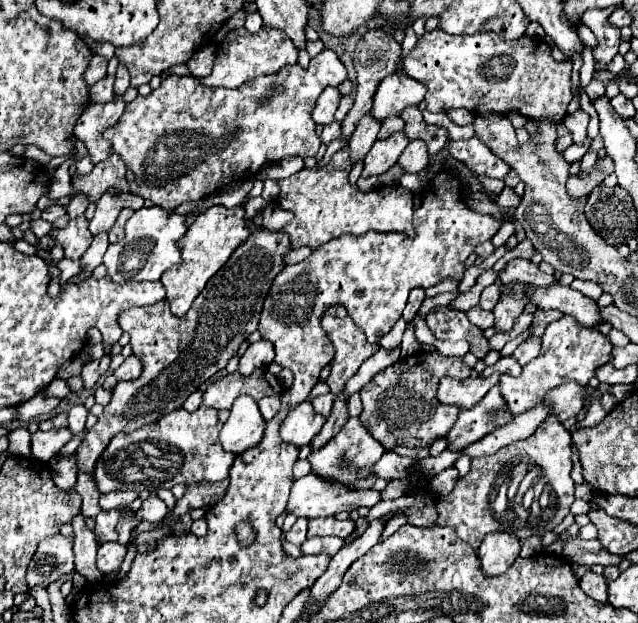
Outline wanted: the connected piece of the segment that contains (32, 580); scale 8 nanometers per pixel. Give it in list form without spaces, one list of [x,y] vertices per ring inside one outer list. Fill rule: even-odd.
[[[50,536],[38,544],[36,554],[32,556],[28,568],[28,586],[48,586],[62,578],[64,574],[74,572],[74,554],[72,554],[74,536]]]

